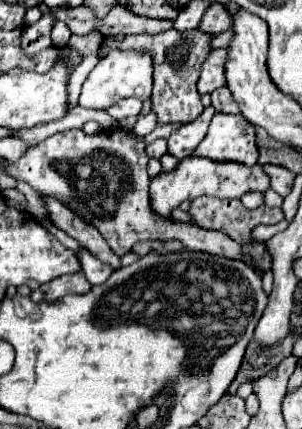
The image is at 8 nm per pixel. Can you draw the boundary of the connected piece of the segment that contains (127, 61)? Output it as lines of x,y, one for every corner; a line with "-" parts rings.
134,49
110,51
104,59
100,59
100,63
92,69
88,79
84,81
82,107
108,109
110,105
114,105
118,99
124,99
124,97
138,97
146,101
152,91
152,71
154,71
154,61
148,51
134,51

